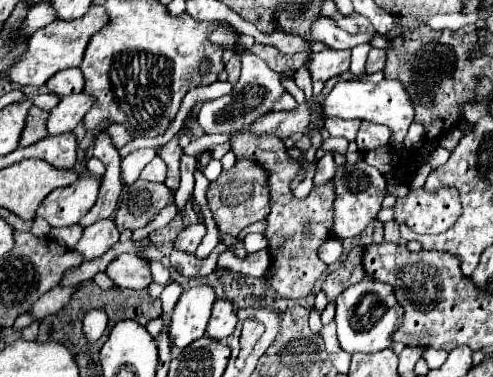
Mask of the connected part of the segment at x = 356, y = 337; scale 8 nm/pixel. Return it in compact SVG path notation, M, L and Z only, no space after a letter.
M365 278L363 282L349 286L341 296L337 298L337 338L345 352L377 352L383 348L391 348L396 354L400 354L405 345L393 341L393 332L401 326L403 320L403 308L397 304L397 298L393 296L391 284L381 284L377 280Z

